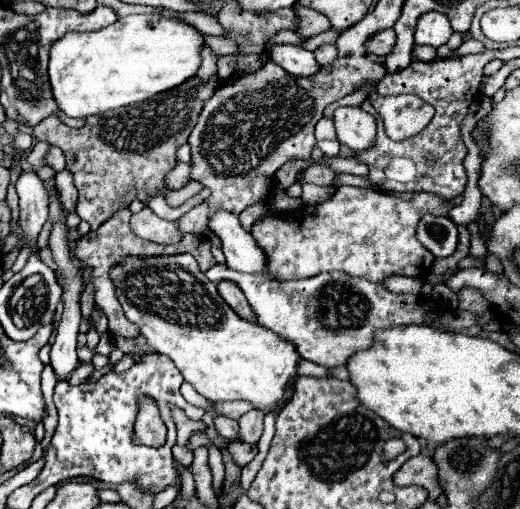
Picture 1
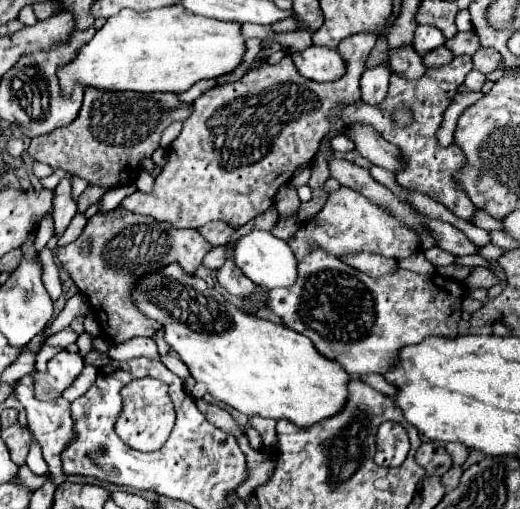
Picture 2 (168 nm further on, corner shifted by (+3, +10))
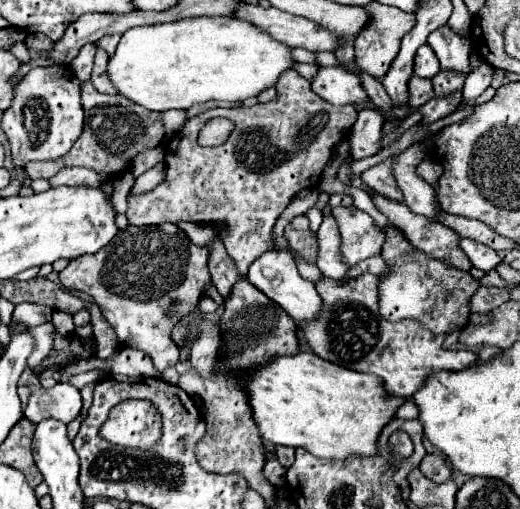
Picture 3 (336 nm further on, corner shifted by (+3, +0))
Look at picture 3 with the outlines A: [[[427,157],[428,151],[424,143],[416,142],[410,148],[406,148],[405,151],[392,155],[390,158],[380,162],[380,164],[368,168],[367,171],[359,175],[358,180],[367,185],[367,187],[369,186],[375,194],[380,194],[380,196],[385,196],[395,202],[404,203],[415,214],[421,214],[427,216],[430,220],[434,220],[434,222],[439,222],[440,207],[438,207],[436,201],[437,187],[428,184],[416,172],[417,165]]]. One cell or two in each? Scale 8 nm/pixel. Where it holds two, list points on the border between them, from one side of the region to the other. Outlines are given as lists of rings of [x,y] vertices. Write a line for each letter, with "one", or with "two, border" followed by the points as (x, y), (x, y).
A: two, border (396, 155), (392, 163), (392, 173), (404, 202)

